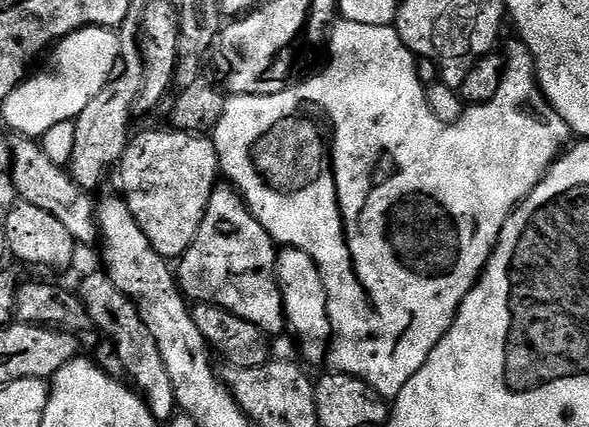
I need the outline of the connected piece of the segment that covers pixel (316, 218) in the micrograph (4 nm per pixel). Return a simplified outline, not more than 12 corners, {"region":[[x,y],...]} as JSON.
{"region":[[393,26],[232,95],[222,175],[391,398],[573,133],[526,48],[441,122]]}

